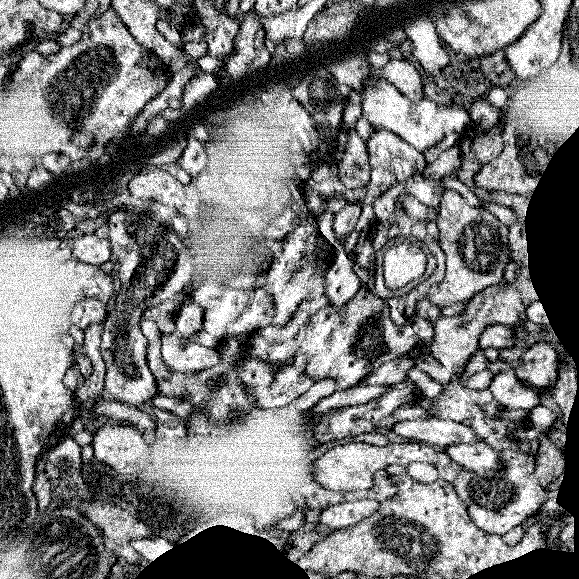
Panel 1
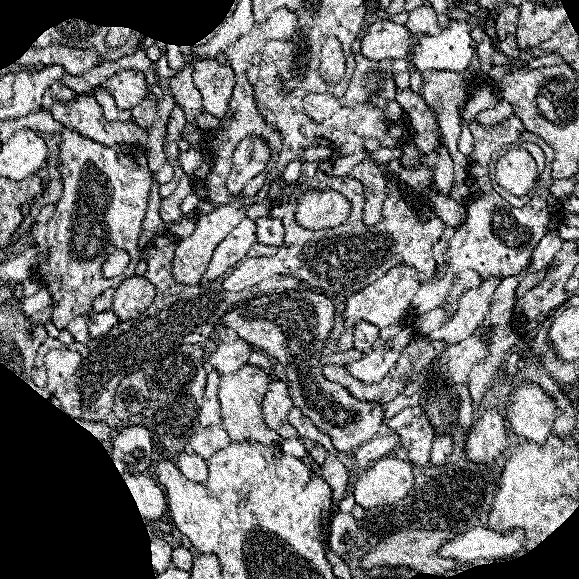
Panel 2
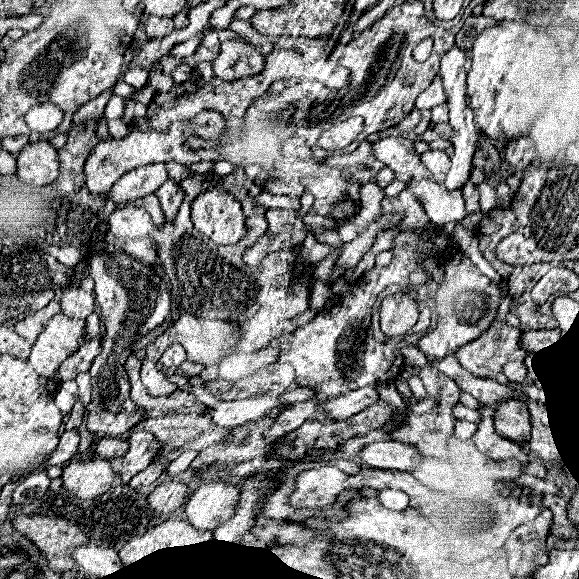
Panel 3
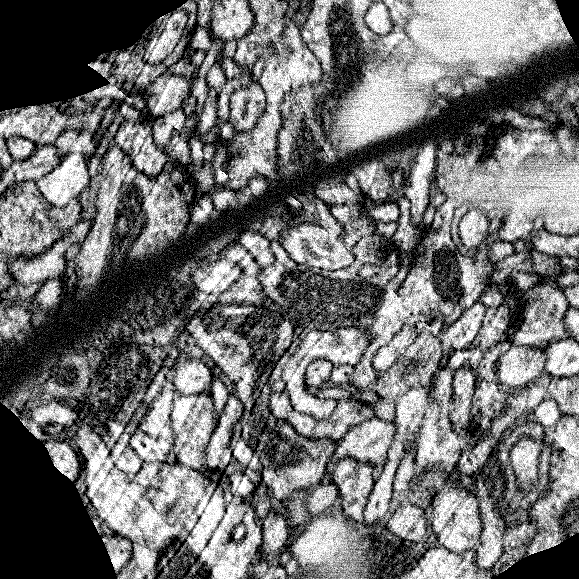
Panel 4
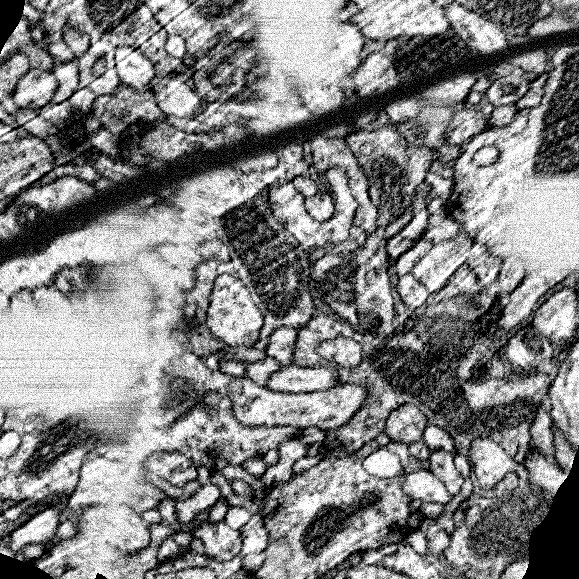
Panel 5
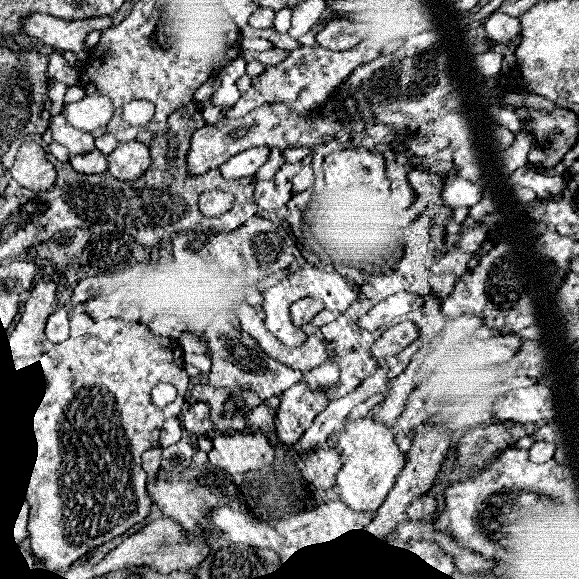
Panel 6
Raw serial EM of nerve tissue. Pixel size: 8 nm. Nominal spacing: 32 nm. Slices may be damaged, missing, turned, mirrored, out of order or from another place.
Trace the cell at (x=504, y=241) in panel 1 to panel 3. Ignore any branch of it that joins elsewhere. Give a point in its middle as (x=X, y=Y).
(x=467, y=304)

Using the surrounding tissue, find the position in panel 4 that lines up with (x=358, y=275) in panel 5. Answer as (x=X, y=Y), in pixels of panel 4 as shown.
(x=250, y=350)

